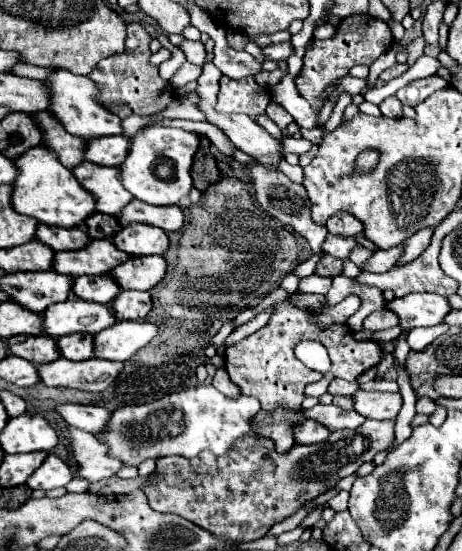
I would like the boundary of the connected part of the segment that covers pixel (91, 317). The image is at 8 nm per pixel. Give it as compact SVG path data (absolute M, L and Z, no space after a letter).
M78 298L52 304L42 314L44 334L48 334L50 338L60 338L60 336L74 334L74 332L96 334L112 326L114 322L116 318L108 306L78 300Z

